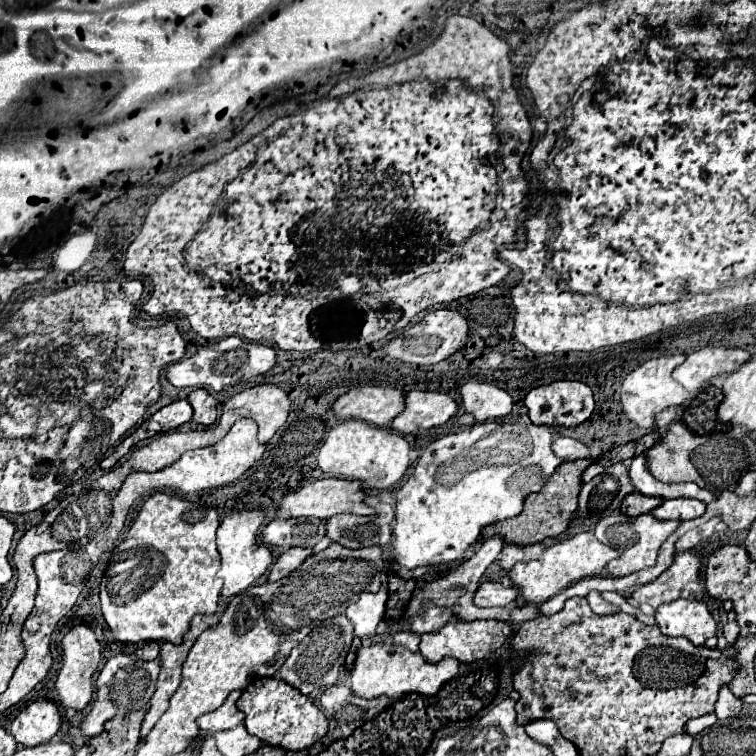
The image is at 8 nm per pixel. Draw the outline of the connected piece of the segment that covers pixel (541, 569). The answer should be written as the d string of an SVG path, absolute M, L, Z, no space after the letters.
M582 531L566 541L560 541L556 545L552 545L550 549L546 549L540 559L536 561L528 561L528 563L516 563L512 567L512 571L508 573L508 577L512 579L512 583L520 589L522 597L528 601L528 603L544 603L548 601L550 597L558 595L562 589L570 587L572 583L584 579L584 577L594 577L594 575L600 575L606 567L606 563L610 559L616 559L618 551L600 543L596 537L594 537L594 531Z

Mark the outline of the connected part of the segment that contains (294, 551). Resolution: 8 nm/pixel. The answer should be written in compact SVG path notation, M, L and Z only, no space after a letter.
M290 547L290 549L282 551L270 569L270 581L278 581L278 579L290 575L312 555L314 555L312 549L304 549L304 547Z

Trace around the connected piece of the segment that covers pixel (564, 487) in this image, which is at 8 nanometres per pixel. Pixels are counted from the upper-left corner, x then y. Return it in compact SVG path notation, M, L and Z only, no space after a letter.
M582 459L582 461L570 461L570 463L562 463L552 477L546 481L546 485L542 487L540 493L532 493L526 497L524 503L524 511L512 519L506 519L504 523L496 523L492 527L484 529L484 535L496 535L500 533L506 543L516 543L516 545L532 545L532 543L540 543L546 537L558 537L562 531L566 531L576 507L578 507L578 493L582 487L582 473L584 469L592 463L594 459Z

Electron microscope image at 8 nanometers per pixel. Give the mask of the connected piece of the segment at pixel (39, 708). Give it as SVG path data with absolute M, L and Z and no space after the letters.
M34 701L12 721L10 733L24 747L36 747L50 741L62 725L60 709L54 701Z

